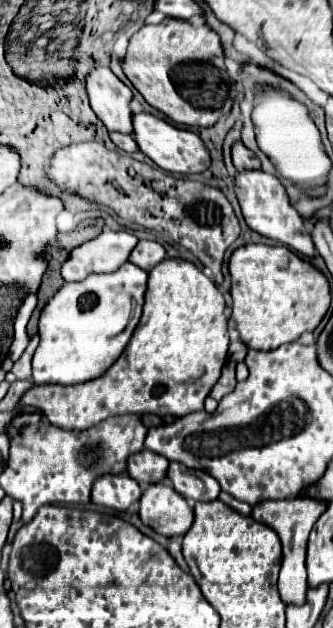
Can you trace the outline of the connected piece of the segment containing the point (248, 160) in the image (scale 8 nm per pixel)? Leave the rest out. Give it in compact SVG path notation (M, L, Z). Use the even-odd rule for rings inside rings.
M235 142L233 144L233 150L231 150L231 156L233 156L233 166L241 172L241 170L259 170L261 168L261 162L259 158L247 150L241 142Z

